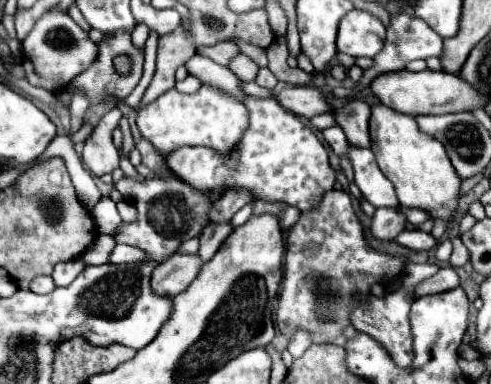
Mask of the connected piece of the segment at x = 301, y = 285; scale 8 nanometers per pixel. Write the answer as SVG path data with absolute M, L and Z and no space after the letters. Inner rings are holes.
M327 190L319 206L301 212L301 218L287 232L277 324L287 336L303 328L313 334L315 344L331 344L349 324L349 314L345 314L349 310L349 294L353 290L365 290L369 294L371 284L401 274L405 266L401 258L379 254L367 246L347 192Z

